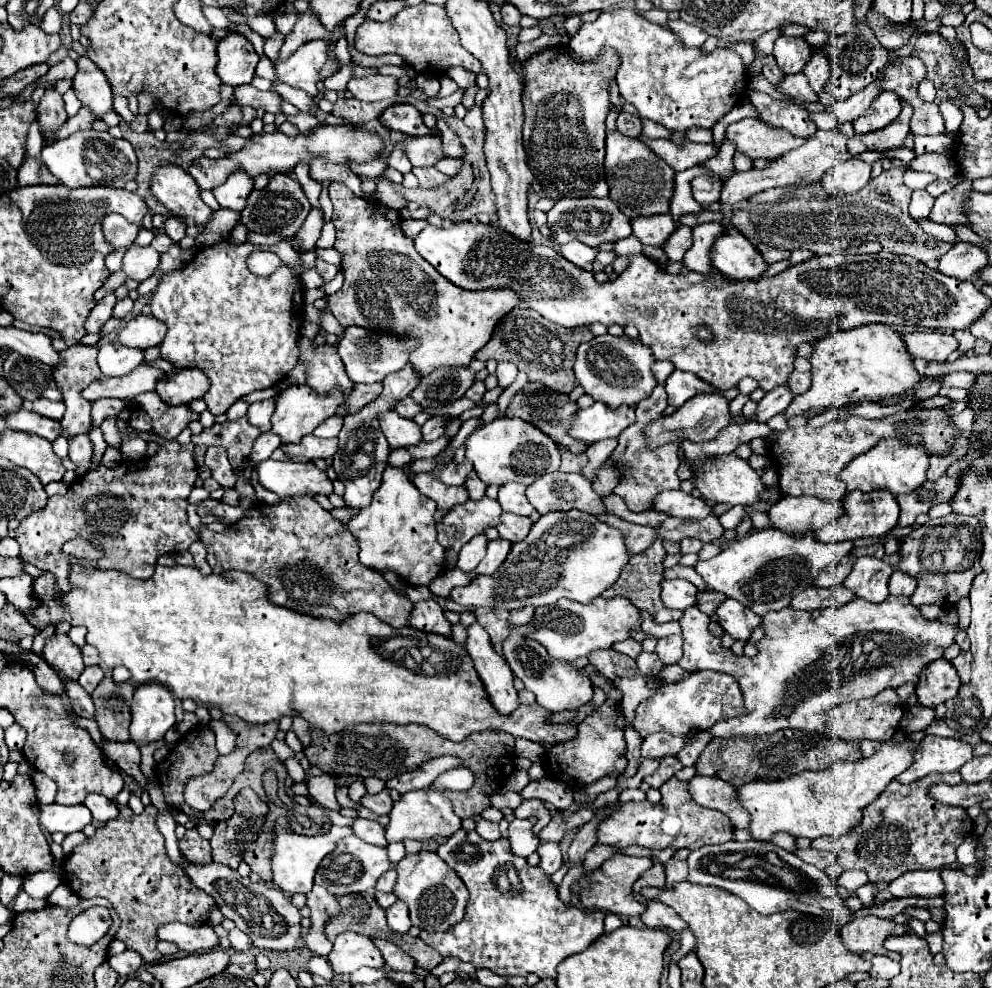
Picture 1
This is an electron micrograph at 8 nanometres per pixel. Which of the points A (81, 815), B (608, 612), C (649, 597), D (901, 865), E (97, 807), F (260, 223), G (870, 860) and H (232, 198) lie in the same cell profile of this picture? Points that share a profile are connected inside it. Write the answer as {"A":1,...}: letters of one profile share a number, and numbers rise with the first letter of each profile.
{"A":1,"B":2,"C":3,"D":4,"E":5,"F":6,"G":4,"H":7}

